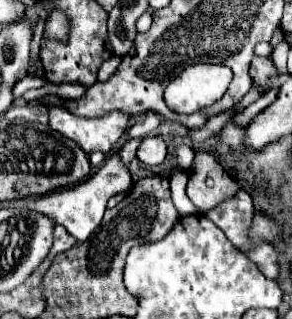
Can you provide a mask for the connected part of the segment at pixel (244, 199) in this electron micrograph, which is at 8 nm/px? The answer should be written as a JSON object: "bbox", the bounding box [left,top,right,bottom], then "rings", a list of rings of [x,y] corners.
{"bbox":[205,190,253,250],"rings":[[[241,190],[237,194],[237,198],[223,202],[221,206],[217,206],[215,210],[211,210],[205,216],[213,224],[217,224],[237,248],[245,250],[249,246],[249,238],[247,238],[245,230],[249,230],[249,222],[253,216],[253,200],[245,190]]]}

